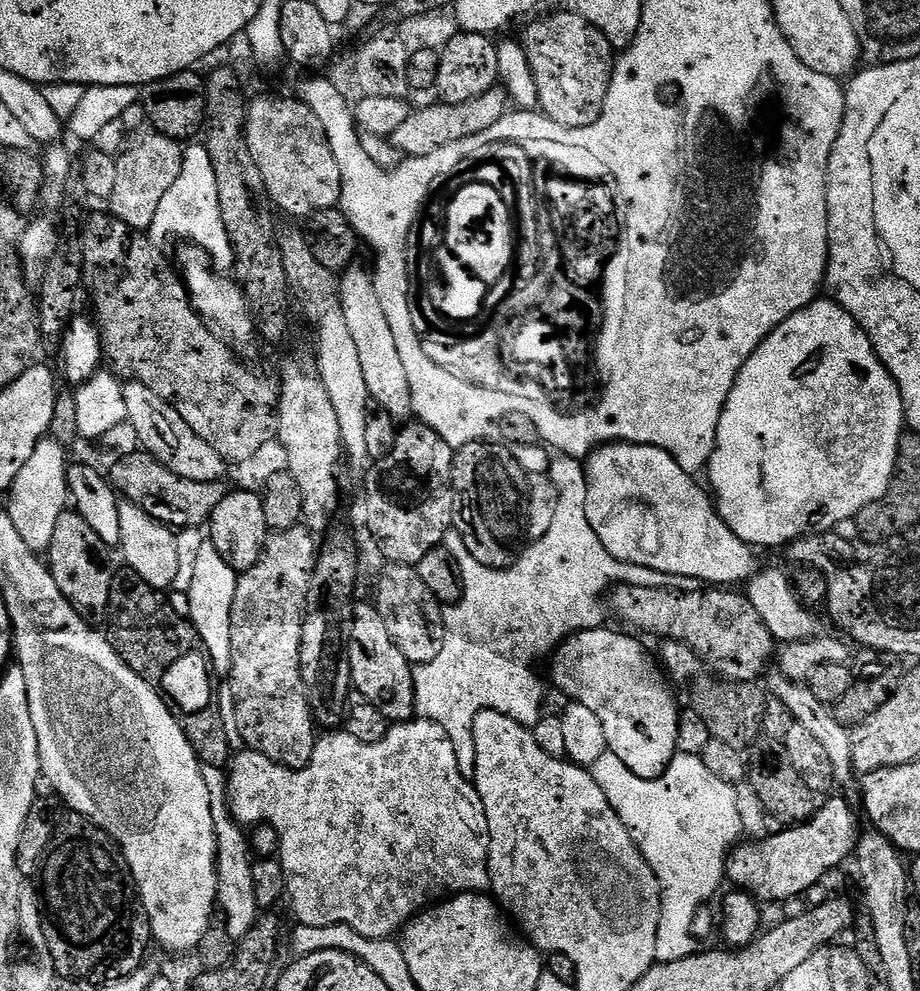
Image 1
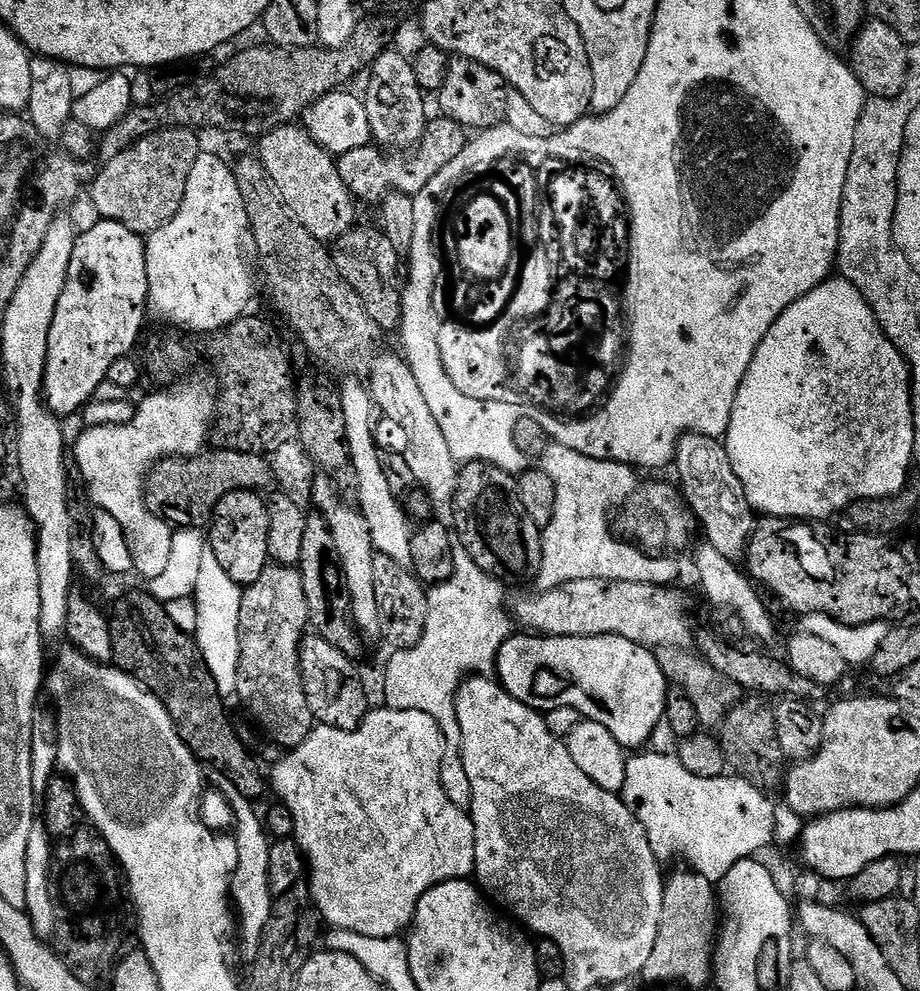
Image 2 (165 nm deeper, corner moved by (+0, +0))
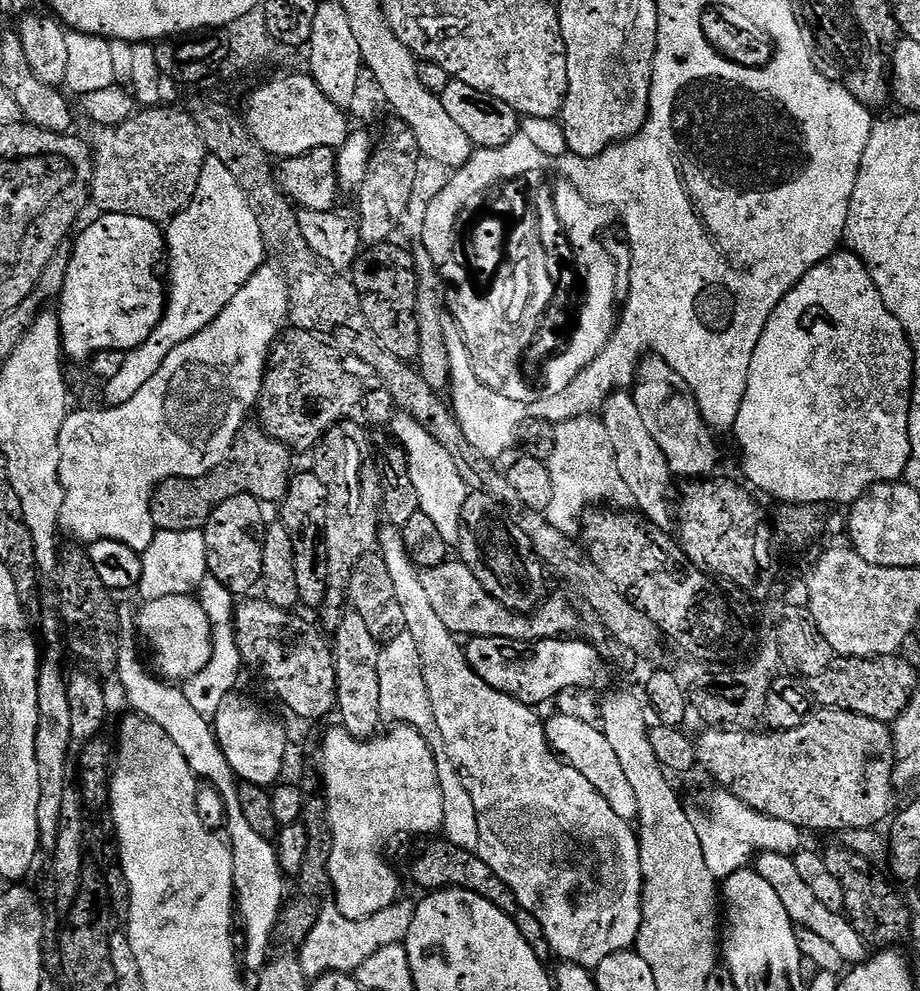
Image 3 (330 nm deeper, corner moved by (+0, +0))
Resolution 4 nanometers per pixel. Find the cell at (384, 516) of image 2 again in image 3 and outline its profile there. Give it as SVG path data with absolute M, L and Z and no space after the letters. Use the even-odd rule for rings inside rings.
M381 527L378 555L386 562L386 570L390 570L390 579L394 582L394 594L397 595L398 602L402 605L402 614L406 617L406 630L418 646L418 658L422 662L422 674L426 682L426 690L430 694L430 706L434 706L434 722L438 722L438 730L442 730L442 742L446 742L446 754L450 754L450 762L454 762L462 778L462 786L470 790L470 799L474 802L474 814L478 814L478 838L480 839L478 854L482 862L486 862L486 866L490 866L490 870L494 870L494 874L498 874L498 878L502 878L502 882L510 886L516 901L526 910L530 910L530 914L534 914L538 922L542 922L542 930L546 930L546 938L550 942L553 953L557 957L561 956L559 958L561 961L594 970L604 958L610 958L615 952L629 951L635 945L638 930L642 926L644 902L644 874L637 829L629 821L618 818L618 814L614 814L610 802L606 802L606 798L602 798L602 794L594 790L594 785L586 778L586 774L582 774L571 762L565 762L557 755L553 745L548 742L545 721L543 719L540 721L540 716L536 713L539 711L535 707L523 704L522 701L515 700L504 692L494 690L494 686L478 678L478 674L468 661L465 645L461 643L455 632L446 630L442 618L438 618L438 613L435 612L434 605L431 604L430 597L426 595L426 589L422 586L421 569L417 568L416 563L410 558L404 545L404 533L399 527Z

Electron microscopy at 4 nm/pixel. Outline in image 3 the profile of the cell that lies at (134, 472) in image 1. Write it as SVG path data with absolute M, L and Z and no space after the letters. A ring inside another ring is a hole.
M245 426L232 443L230 454L214 470L203 474L175 476L162 482L152 495L152 520L162 531L198 531L206 526L210 514L226 498L250 494L256 500L271 506L283 501L288 493L288 481L294 475L293 453L282 442L264 432L263 427Z

